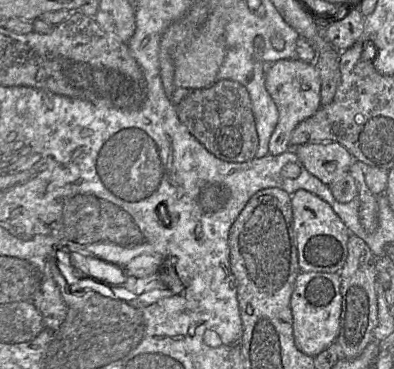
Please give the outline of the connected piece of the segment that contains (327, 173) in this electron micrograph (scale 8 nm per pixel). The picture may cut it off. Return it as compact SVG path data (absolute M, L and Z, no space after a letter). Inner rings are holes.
M335 142L303 144L293 151L305 169L327 186L348 174L354 161L349 151Z

